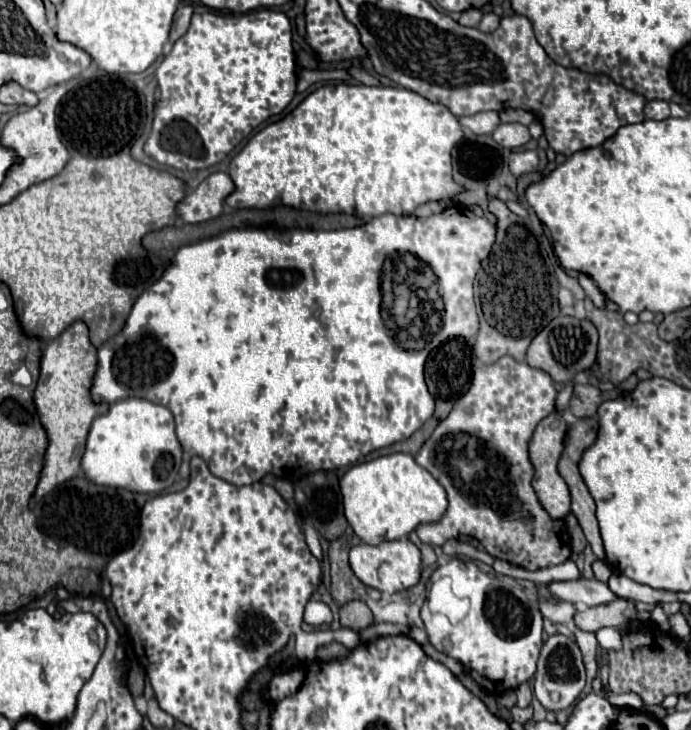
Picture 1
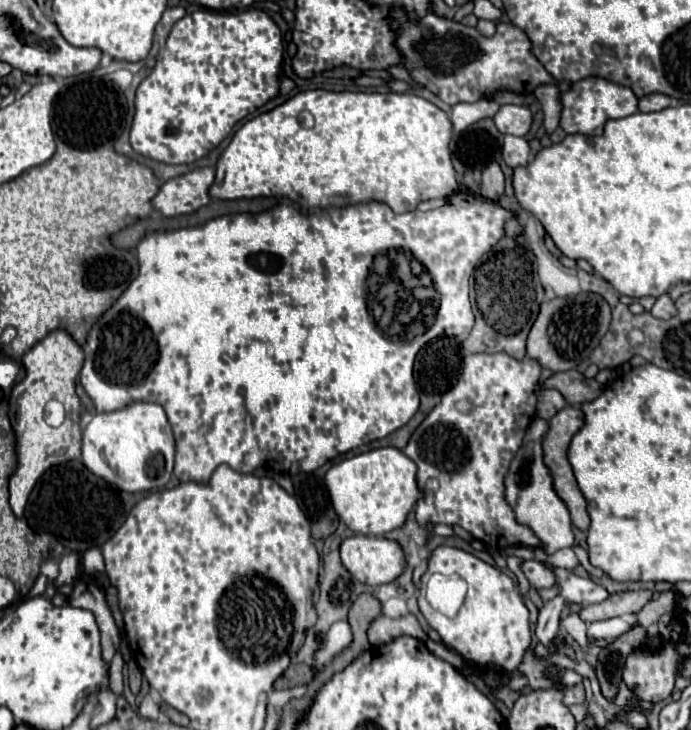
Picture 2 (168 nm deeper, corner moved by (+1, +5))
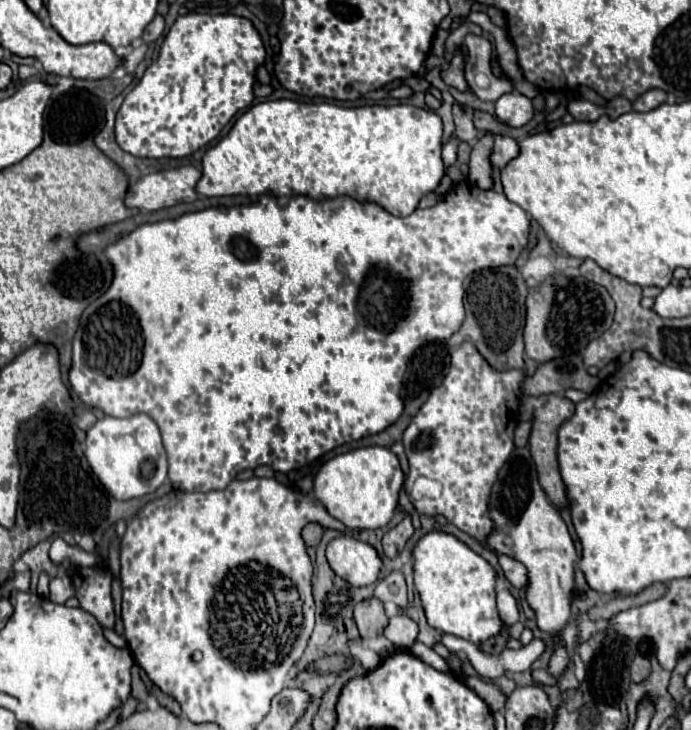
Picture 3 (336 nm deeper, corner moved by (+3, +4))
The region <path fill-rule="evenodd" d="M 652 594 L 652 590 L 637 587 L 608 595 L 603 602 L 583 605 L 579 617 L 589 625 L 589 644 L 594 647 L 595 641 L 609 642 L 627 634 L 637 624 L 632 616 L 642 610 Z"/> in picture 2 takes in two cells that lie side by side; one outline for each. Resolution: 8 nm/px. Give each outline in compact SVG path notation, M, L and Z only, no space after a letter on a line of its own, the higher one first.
M642 587L611 594L603 602L583 605L579 617L588 625L592 622L609 620L615 616L630 618L642 610L643 606L652 599L652 594L652 590Z
M634 617L609 618L609 620L601 620L592 622L587 631L589 644L594 647L595 641L613 641L620 638L620 635L627 634L637 624Z

